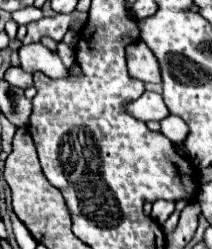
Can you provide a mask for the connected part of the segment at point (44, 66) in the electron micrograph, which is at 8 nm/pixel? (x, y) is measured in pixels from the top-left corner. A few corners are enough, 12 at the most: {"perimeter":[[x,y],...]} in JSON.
{"perimeter":[[46,46],[18,48],[20,68],[68,78],[68,68]]}

